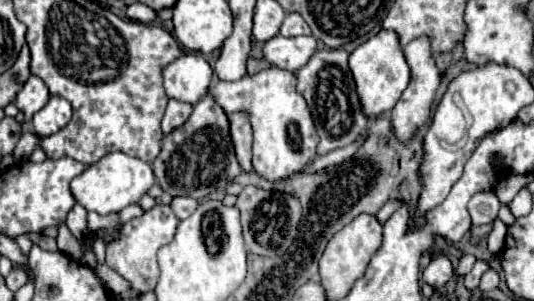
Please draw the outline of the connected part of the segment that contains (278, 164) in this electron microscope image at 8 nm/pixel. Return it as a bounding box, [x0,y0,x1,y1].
[209,66,315,180]

